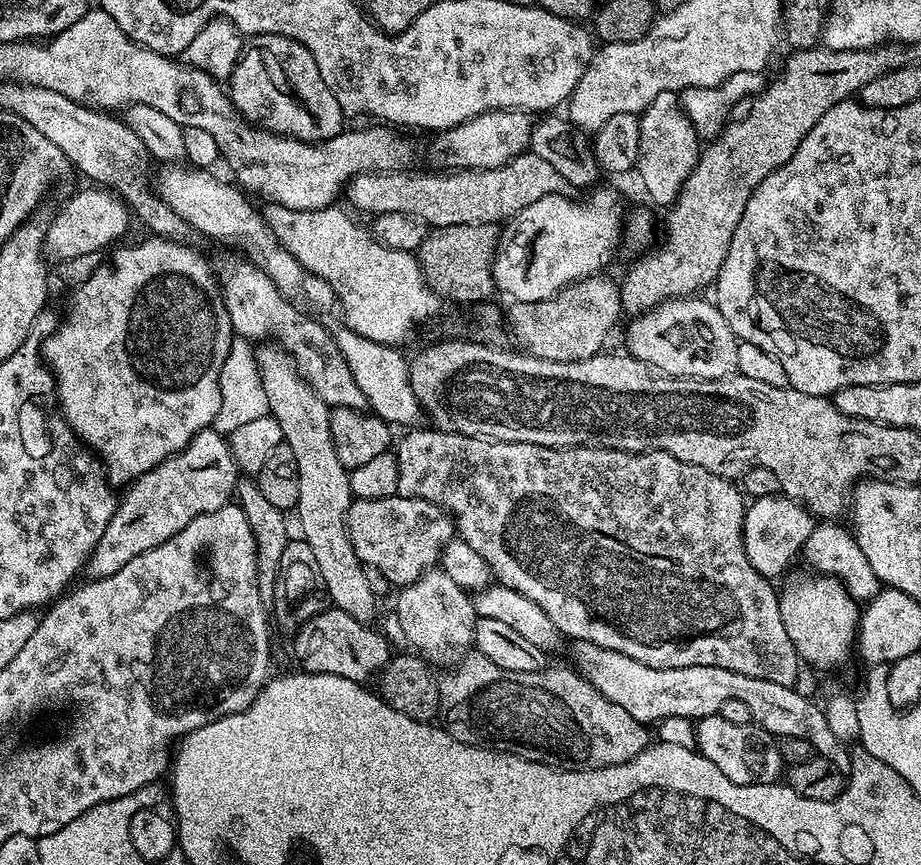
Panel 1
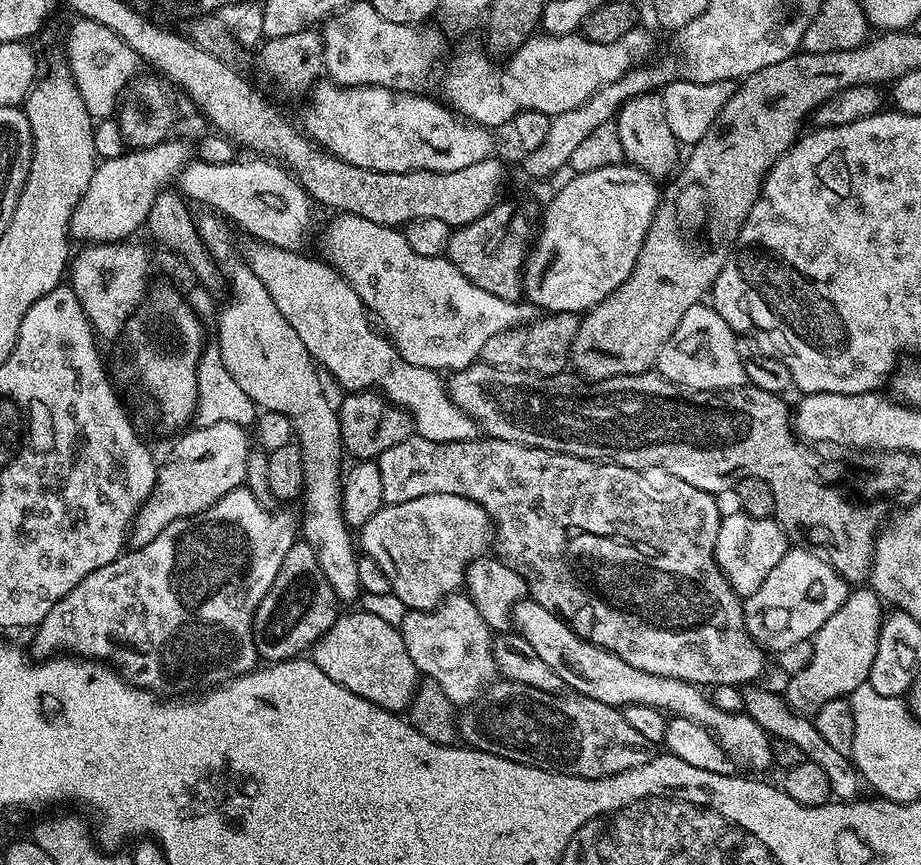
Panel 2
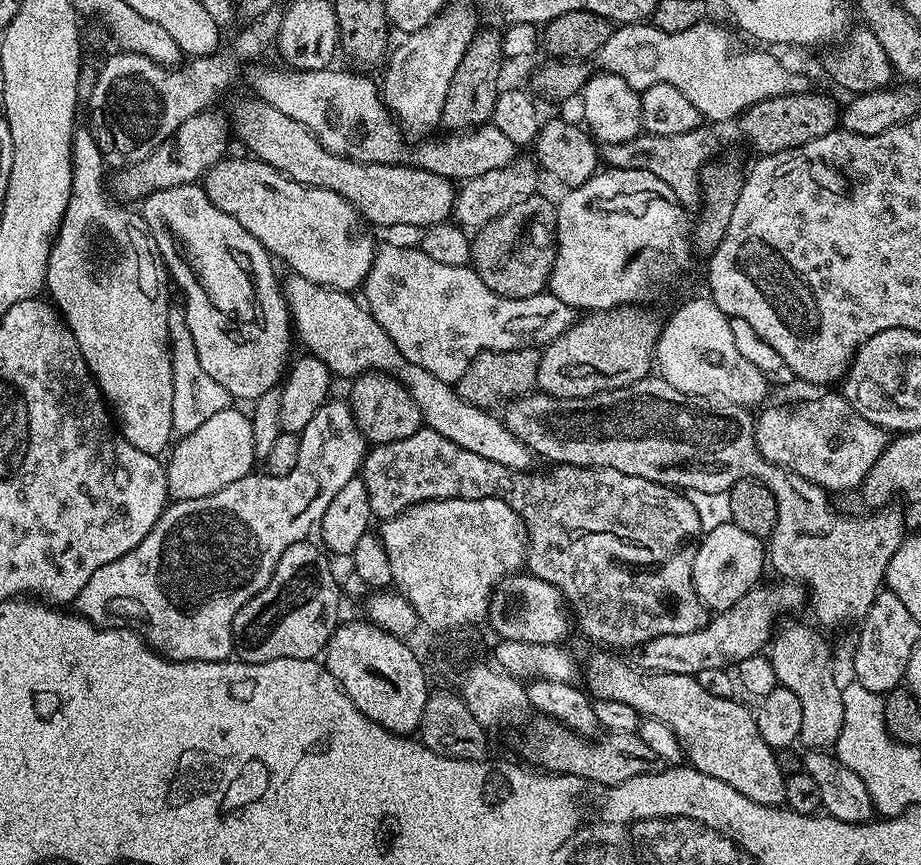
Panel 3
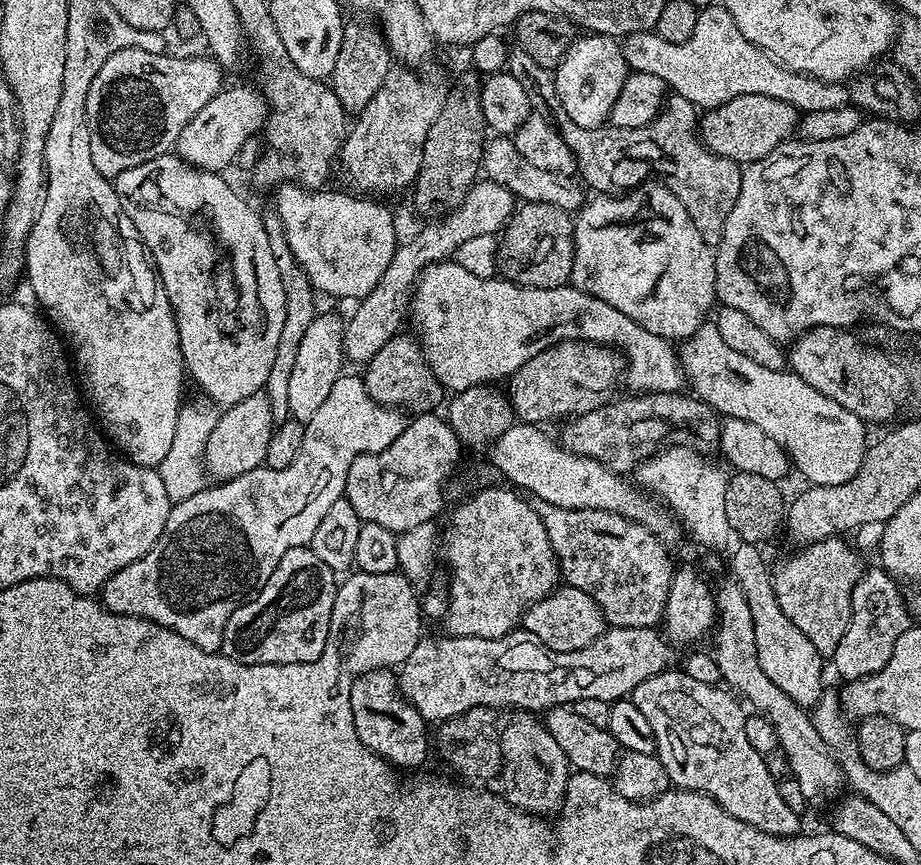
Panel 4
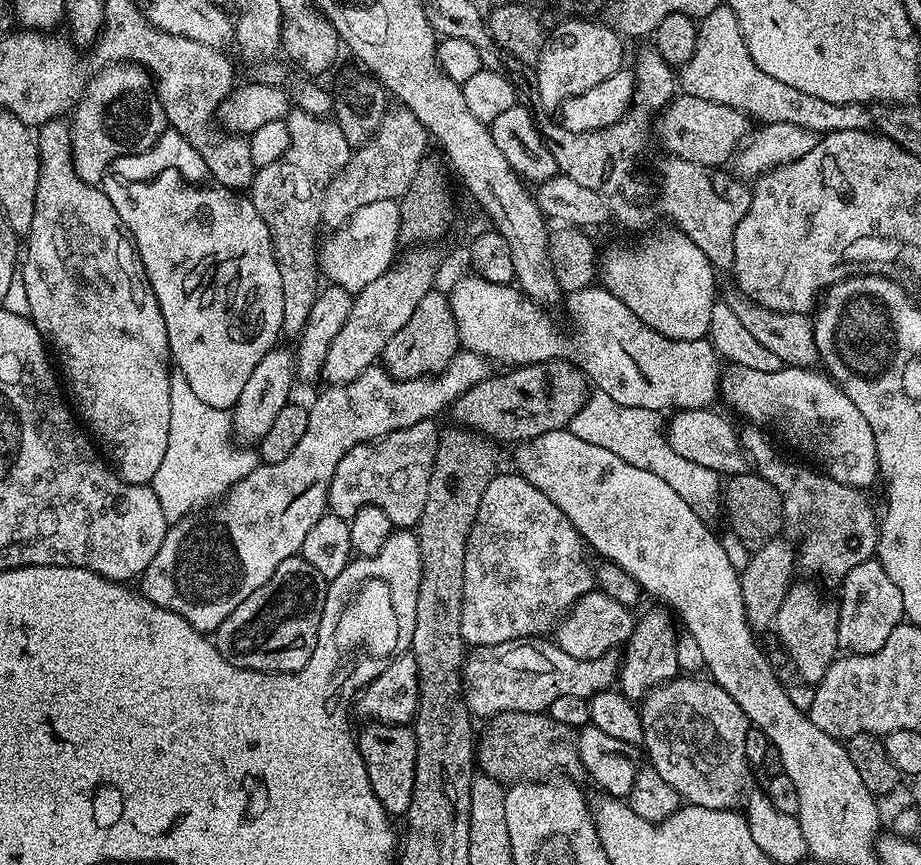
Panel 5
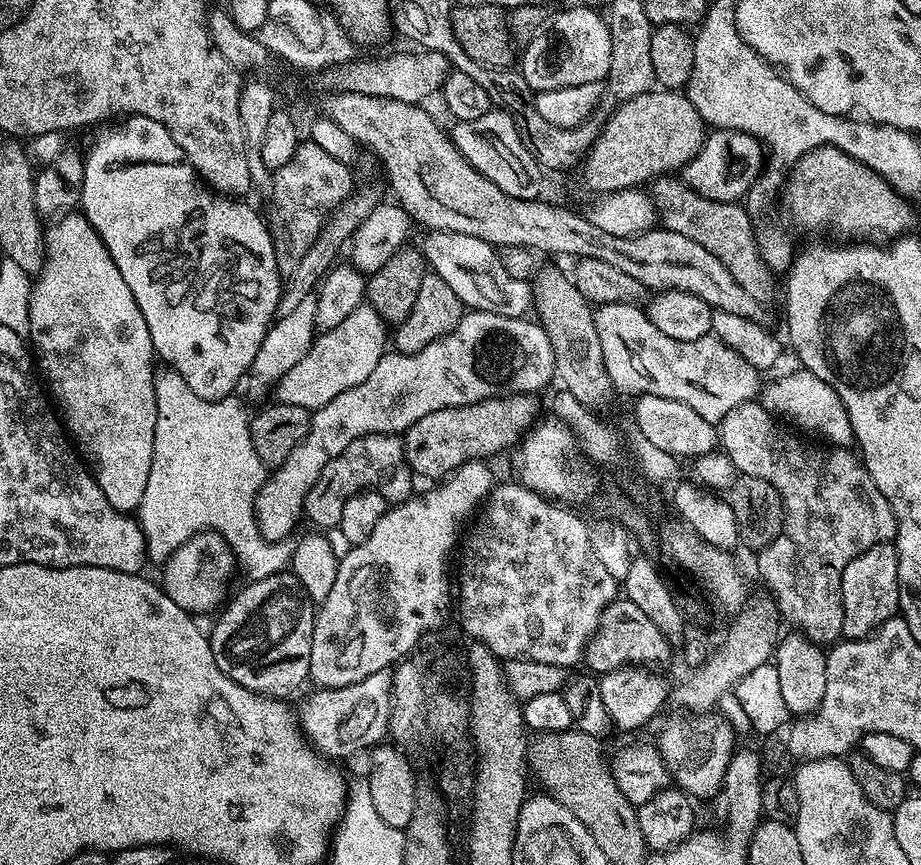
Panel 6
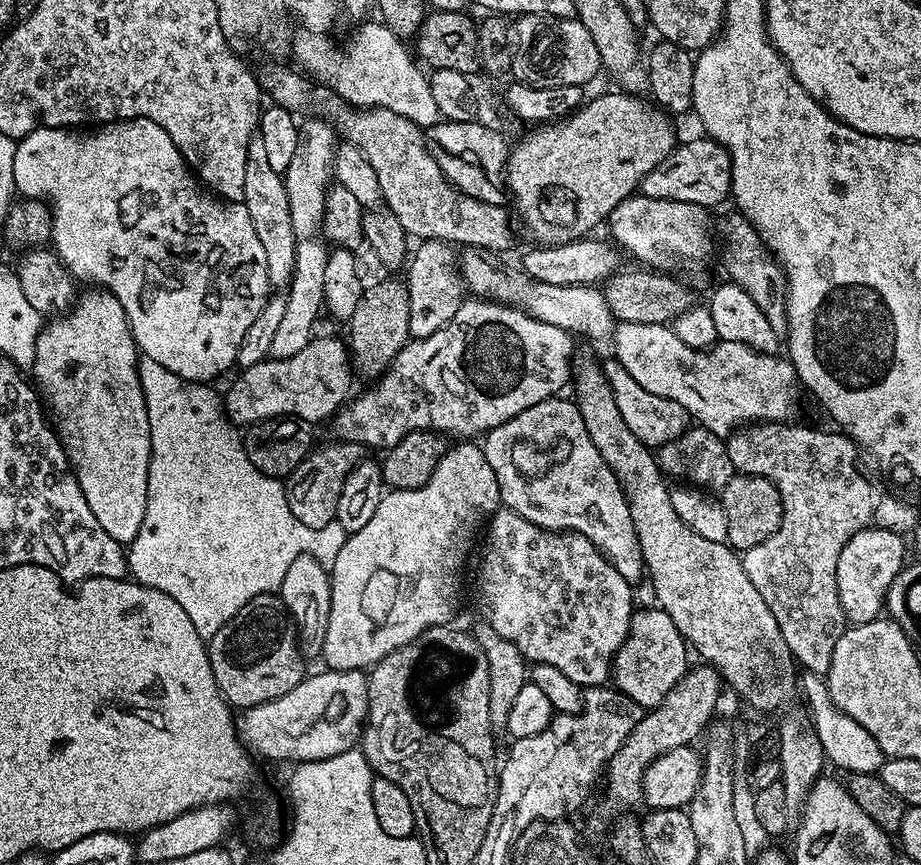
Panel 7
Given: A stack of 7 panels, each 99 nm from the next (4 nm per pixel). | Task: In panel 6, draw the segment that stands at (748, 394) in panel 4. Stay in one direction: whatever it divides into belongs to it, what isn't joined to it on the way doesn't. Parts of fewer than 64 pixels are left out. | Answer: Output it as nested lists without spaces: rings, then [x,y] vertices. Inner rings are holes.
[[[797,370],[789,376],[780,376],[777,380],[770,381],[769,384],[767,381],[759,393],[758,400],[773,416],[787,422],[801,433],[813,432],[814,435],[821,436],[821,438],[816,438],[832,446],[848,446],[853,443],[854,437],[848,412],[832,388],[826,386],[814,374]]]

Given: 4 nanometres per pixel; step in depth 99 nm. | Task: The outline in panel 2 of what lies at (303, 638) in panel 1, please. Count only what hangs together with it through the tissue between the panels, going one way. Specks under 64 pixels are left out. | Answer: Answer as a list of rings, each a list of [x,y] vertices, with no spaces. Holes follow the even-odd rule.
[[[376,612],[337,615],[334,626],[330,626],[330,630],[326,630],[326,634],[312,645],[310,659],[322,674],[326,674],[326,678],[388,712],[403,713],[412,703],[418,673],[410,658],[410,650],[406,650],[399,627],[383,620]]]

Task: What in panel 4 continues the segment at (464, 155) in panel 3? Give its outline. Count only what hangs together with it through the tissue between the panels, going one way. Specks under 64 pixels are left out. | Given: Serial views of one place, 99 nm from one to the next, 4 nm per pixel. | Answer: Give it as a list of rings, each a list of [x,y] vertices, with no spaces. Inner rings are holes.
[[[496,136],[485,143],[480,153],[479,175],[485,180],[492,180],[498,186],[506,186],[506,190],[510,190],[517,201],[549,204],[569,214],[575,213],[586,200],[585,189],[572,176],[563,176],[533,166],[528,159],[522,158],[522,154],[518,154],[515,139],[507,136]]]

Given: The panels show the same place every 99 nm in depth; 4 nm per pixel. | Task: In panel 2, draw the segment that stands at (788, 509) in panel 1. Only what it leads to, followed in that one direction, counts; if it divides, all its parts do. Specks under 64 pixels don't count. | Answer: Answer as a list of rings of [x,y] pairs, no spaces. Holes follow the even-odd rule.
[[[740,511],[723,517],[718,530],[718,542],[716,543],[716,564],[720,571],[728,578],[728,584],[737,595],[747,598],[766,582],[766,574],[782,562],[787,554],[790,541],[789,533],[775,519],[757,520],[754,516],[747,516]]]

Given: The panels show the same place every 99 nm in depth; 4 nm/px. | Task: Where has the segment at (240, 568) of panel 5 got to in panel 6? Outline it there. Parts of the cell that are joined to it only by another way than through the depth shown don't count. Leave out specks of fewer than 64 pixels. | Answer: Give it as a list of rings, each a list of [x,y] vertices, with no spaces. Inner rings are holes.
[[[465,311],[458,326],[449,336],[430,342],[417,352],[385,351],[384,356],[374,366],[370,378],[350,390],[342,390],[334,402],[326,402],[326,406],[312,412],[312,425],[308,437],[286,458],[286,462],[275,469],[265,479],[256,496],[256,520],[260,523],[260,533],[266,540],[283,540],[291,537],[296,523],[304,516],[306,494],[310,494],[310,486],[318,482],[322,470],[350,442],[363,436],[374,434],[403,434],[407,432],[418,418],[426,418],[434,410],[446,410],[464,404],[477,404],[499,396],[530,396],[540,394],[540,391],[553,382],[555,372],[554,351],[550,346],[550,338],[546,330],[535,319],[518,317],[503,317],[498,313]],[[209,530],[194,533],[185,544],[178,546],[178,550],[174,550],[172,556],[163,561],[162,568],[164,593],[174,598],[182,610],[199,614],[208,612],[211,608],[219,609],[225,603],[229,595],[228,579],[232,576],[232,568],[234,569],[234,557],[227,542],[218,533]]]

